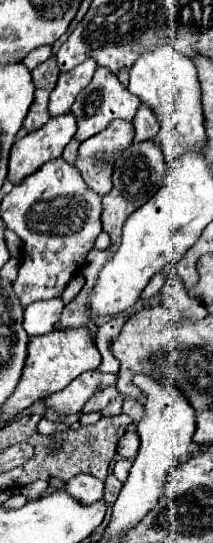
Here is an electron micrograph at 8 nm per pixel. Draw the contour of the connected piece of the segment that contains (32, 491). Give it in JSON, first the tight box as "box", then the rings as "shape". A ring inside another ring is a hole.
{"box":[20,480,48,501],"shape":[[[37,480],[29,485],[20,488],[22,495],[25,495],[29,501],[37,500],[43,490],[48,487],[48,482],[44,480]]]}

